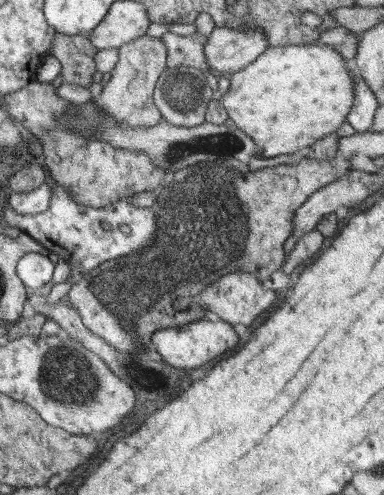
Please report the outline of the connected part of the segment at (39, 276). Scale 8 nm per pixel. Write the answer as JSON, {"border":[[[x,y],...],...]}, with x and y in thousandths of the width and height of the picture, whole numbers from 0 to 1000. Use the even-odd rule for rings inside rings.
{"border":[[[91,507],[63,515],[42,543],[65,578],[86,580],[89,588],[102,588],[120,572],[135,568],[141,539],[141,531],[117,511]]]}

